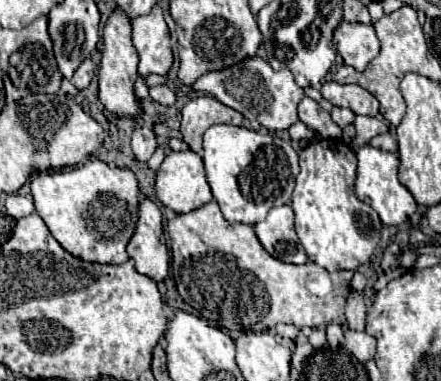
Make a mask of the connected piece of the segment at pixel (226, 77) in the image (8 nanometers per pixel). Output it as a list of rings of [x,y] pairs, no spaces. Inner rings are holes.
[[[252,57],[244,59],[240,65],[222,69],[222,71],[210,71],[202,75],[194,85],[192,90],[210,93],[216,97],[220,103],[236,109],[248,119],[258,119],[262,127],[266,127],[270,133],[288,129],[298,121],[296,107],[304,95],[304,91],[294,83],[292,73],[288,69],[284,71],[274,71],[264,59]]]

